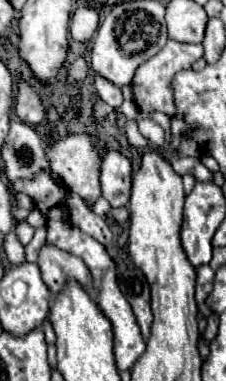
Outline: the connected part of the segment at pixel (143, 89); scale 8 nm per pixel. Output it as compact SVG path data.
M169 40L159 54L155 54L147 62L143 62L139 66L139 70L135 72L135 78L133 78L133 84L131 84L139 110L143 110L143 112L159 110L159 112L165 112L165 114L173 116L177 112L177 108L175 108L175 100L173 100L171 80L179 70L191 68L191 64L195 60L199 60L201 56L203 56L203 46L201 44L183 44L183 42Z

